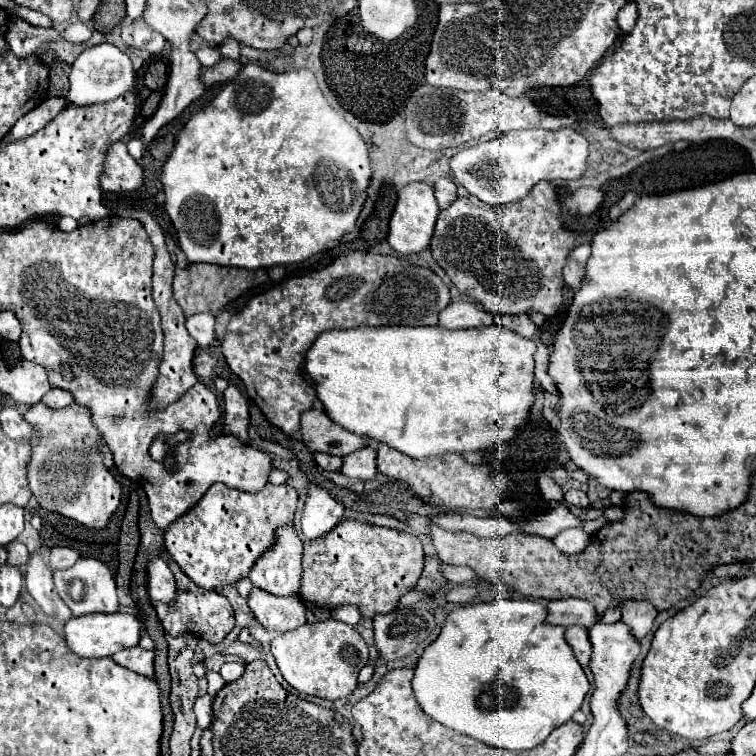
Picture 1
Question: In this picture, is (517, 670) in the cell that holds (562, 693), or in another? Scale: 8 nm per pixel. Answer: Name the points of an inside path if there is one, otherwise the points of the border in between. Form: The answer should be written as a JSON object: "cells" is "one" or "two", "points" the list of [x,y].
{"cells":"one","points":[[553,696],[526,679]]}

